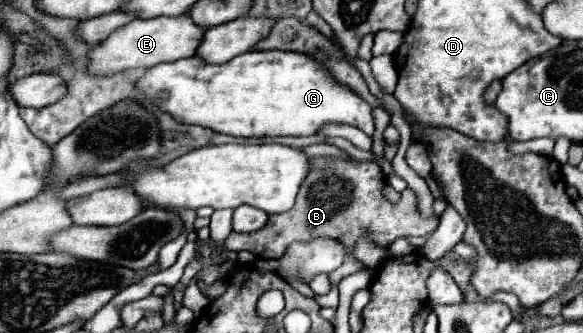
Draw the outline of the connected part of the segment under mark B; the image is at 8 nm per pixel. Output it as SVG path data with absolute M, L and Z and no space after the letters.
M309 145L303 147L303 153L311 159L311 171L299 187L293 209L269 215L267 225L255 233L231 233L225 239L225 249L237 253L247 249L259 259L279 259L295 241L307 243L317 237L331 237L347 247L353 247L361 235L369 233L375 243L387 247L397 237L425 237L437 229L437 217L423 219L419 215L417 197L411 189L401 193L397 205L383 197L387 181L383 181L385 173L377 163L355 161L331 145Z

